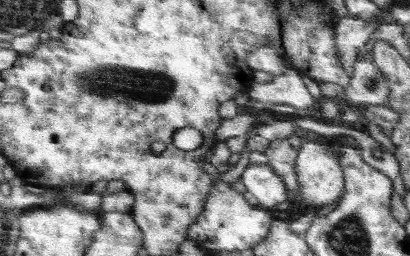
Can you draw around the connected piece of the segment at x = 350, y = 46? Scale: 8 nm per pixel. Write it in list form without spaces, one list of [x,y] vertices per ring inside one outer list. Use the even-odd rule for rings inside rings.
[[[376,16],[374,20],[360,20],[360,18],[338,19],[334,26],[337,32],[337,41],[335,42],[338,50],[338,58],[342,63],[345,74],[352,78],[354,74],[354,62],[357,54],[363,51],[363,45],[368,42],[371,34],[382,24],[381,16]]]

